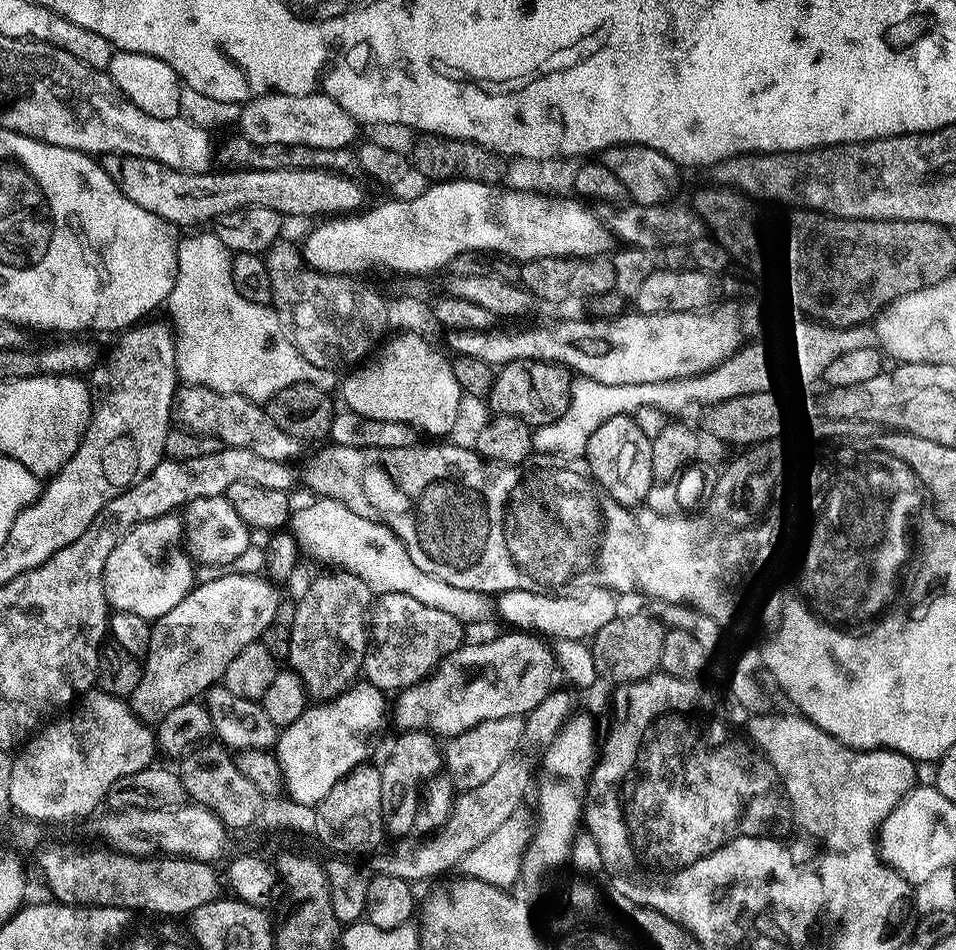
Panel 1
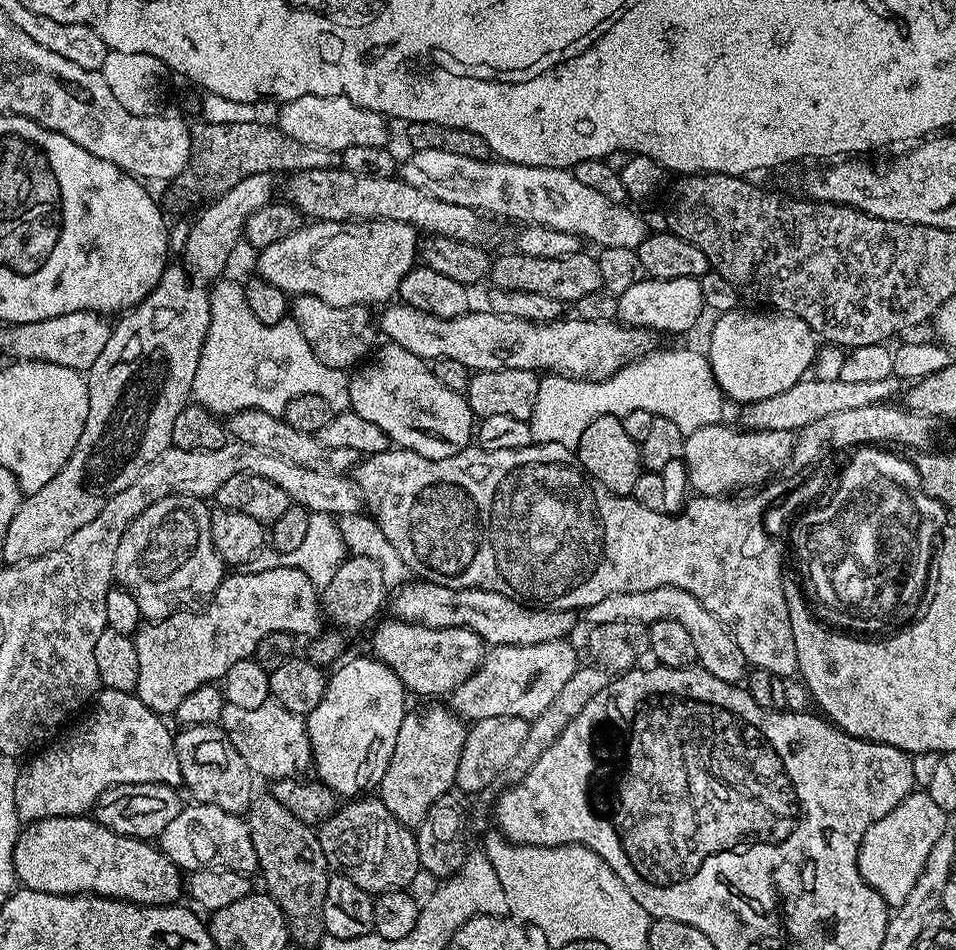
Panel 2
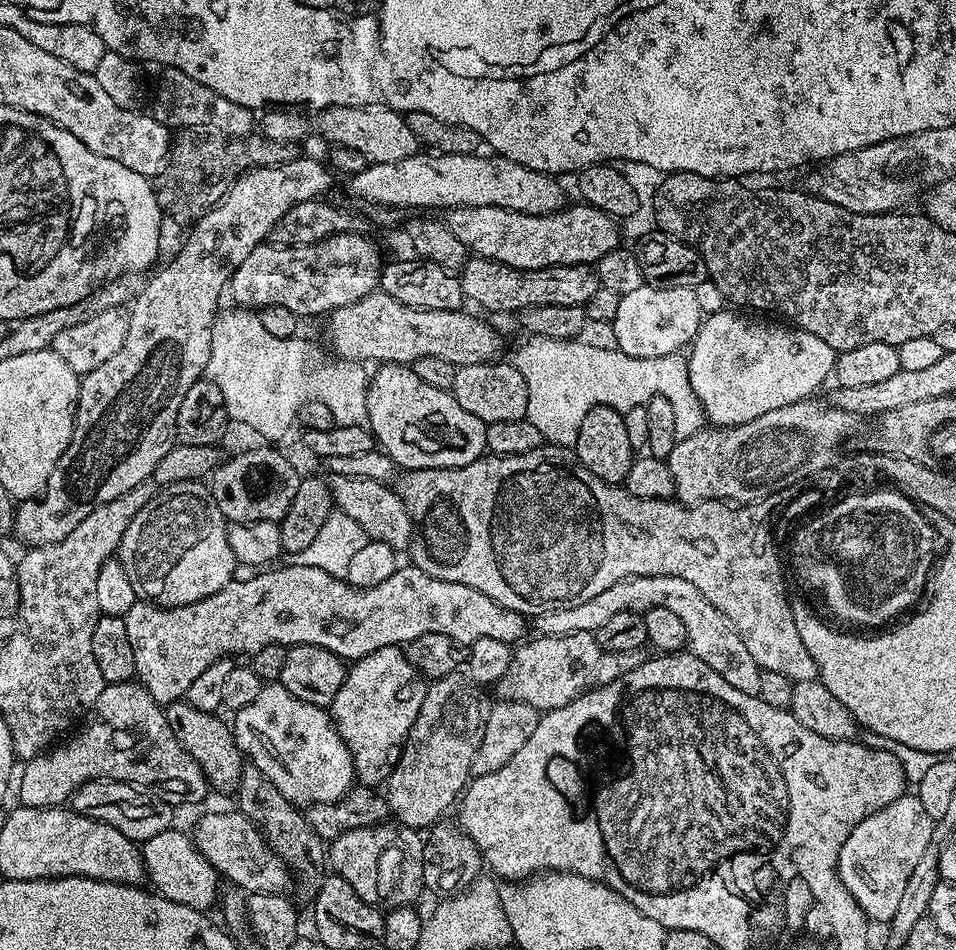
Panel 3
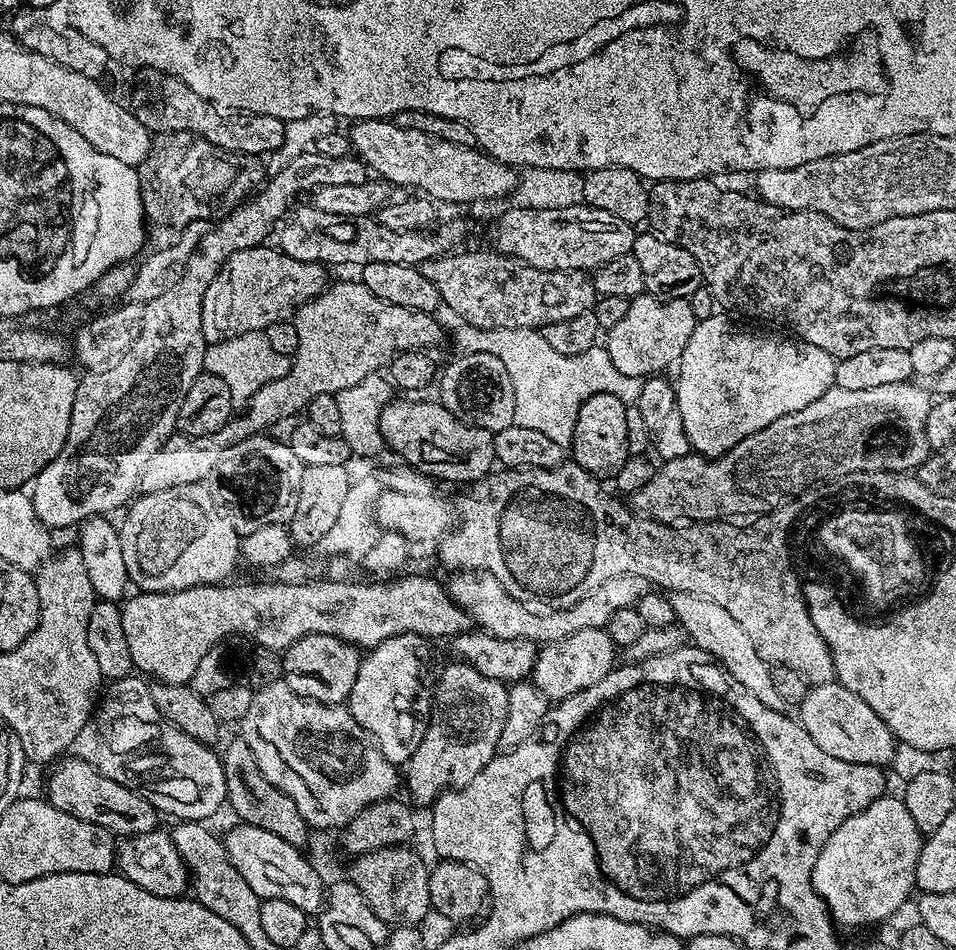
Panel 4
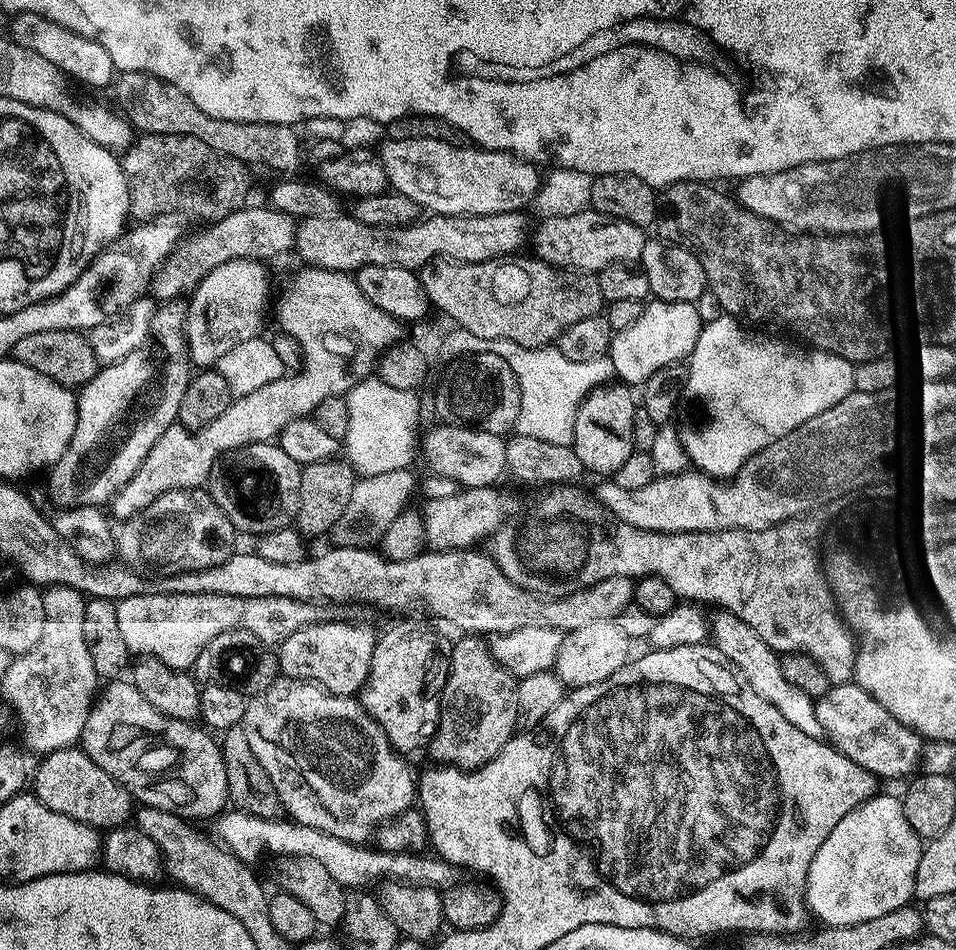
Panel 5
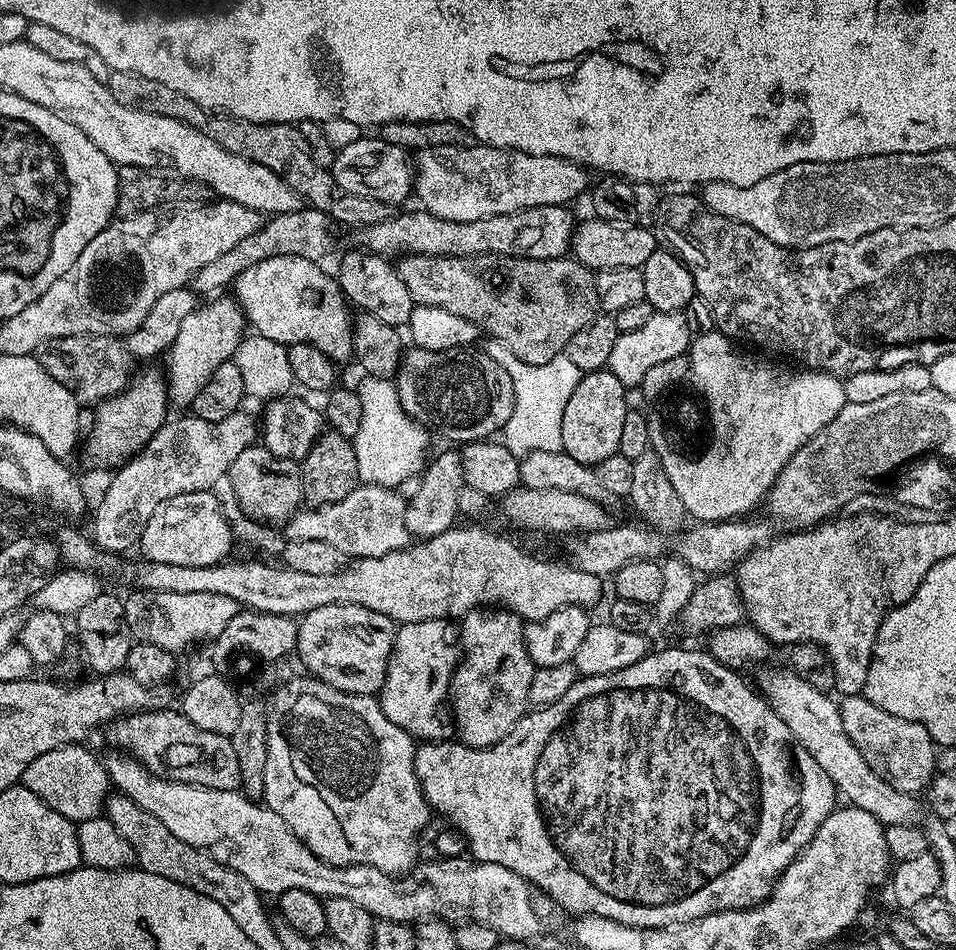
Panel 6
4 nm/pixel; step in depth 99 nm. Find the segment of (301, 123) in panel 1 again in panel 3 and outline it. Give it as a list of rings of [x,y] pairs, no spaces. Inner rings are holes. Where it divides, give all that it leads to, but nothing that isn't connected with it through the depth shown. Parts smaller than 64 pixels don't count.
[[[382,104],[325,108],[319,116],[320,132],[329,140],[329,145],[358,150],[358,154],[366,157],[369,164],[398,162],[402,158],[417,155],[418,145],[410,126],[406,126],[404,116]]]

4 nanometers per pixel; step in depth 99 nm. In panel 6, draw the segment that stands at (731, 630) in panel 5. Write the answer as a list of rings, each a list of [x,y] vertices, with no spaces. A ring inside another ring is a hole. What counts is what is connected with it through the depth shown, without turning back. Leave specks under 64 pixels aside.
[[[768,668],[760,676],[758,688],[766,697],[768,705],[786,722],[790,734],[797,744],[803,746],[808,753],[826,770],[828,777],[834,782],[837,793],[844,796],[853,808],[866,810],[868,814],[874,814],[881,824],[910,824],[917,823],[916,815],[920,812],[920,804],[911,792],[903,792],[890,782],[886,782],[871,766],[858,754],[858,746],[850,742],[848,735],[844,733],[842,726],[842,714],[839,703],[827,692],[814,690],[810,682],[802,682],[798,674],[784,668]]]

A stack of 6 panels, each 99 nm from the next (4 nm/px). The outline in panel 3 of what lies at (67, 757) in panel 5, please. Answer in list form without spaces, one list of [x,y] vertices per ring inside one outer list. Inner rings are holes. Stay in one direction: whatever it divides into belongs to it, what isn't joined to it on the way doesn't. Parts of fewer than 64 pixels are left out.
[[[91,780],[76,789],[70,807],[73,812],[86,818],[94,818],[94,822],[106,822],[106,826],[114,826],[114,830],[122,830],[126,838],[143,842],[154,838],[154,834],[162,834],[162,830],[173,827],[173,805],[148,790],[141,790],[134,784],[123,784],[120,780]]]

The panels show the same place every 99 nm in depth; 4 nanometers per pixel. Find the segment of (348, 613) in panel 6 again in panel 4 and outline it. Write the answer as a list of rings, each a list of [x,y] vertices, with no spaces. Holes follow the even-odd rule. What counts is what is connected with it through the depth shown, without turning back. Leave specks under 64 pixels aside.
[[[310,634],[298,638],[290,647],[283,649],[284,674],[282,679],[298,694],[319,704],[343,705],[350,690],[354,690],[354,678],[358,678],[358,666],[362,659],[361,649],[330,634]]]

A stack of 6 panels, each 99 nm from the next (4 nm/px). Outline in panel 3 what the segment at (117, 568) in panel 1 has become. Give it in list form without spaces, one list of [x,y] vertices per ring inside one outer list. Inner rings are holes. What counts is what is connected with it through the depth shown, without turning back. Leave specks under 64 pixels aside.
[[[187,480],[161,487],[152,500],[134,514],[134,522],[126,526],[126,534],[118,549],[120,565],[122,570],[126,570],[126,578],[130,578],[130,586],[134,586],[134,594],[162,608],[186,606],[202,598],[210,598],[210,594],[218,594],[218,590],[225,588],[238,571],[234,550],[230,550],[228,532],[222,530],[228,530],[228,524],[207,483]]]

